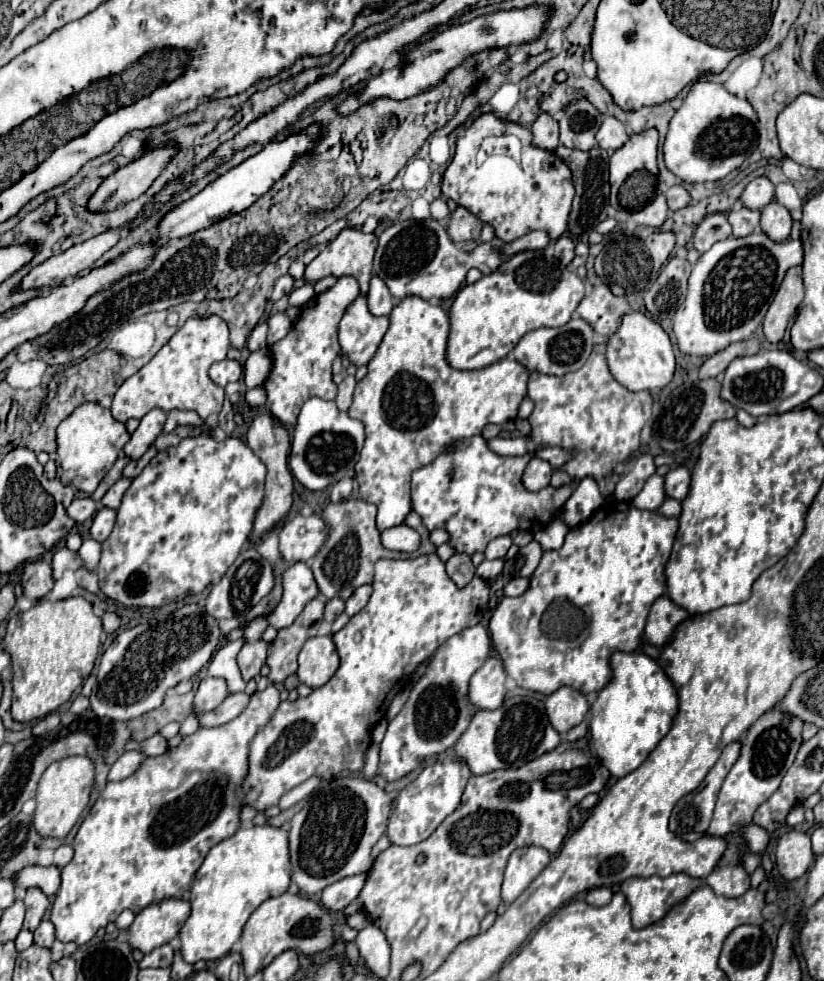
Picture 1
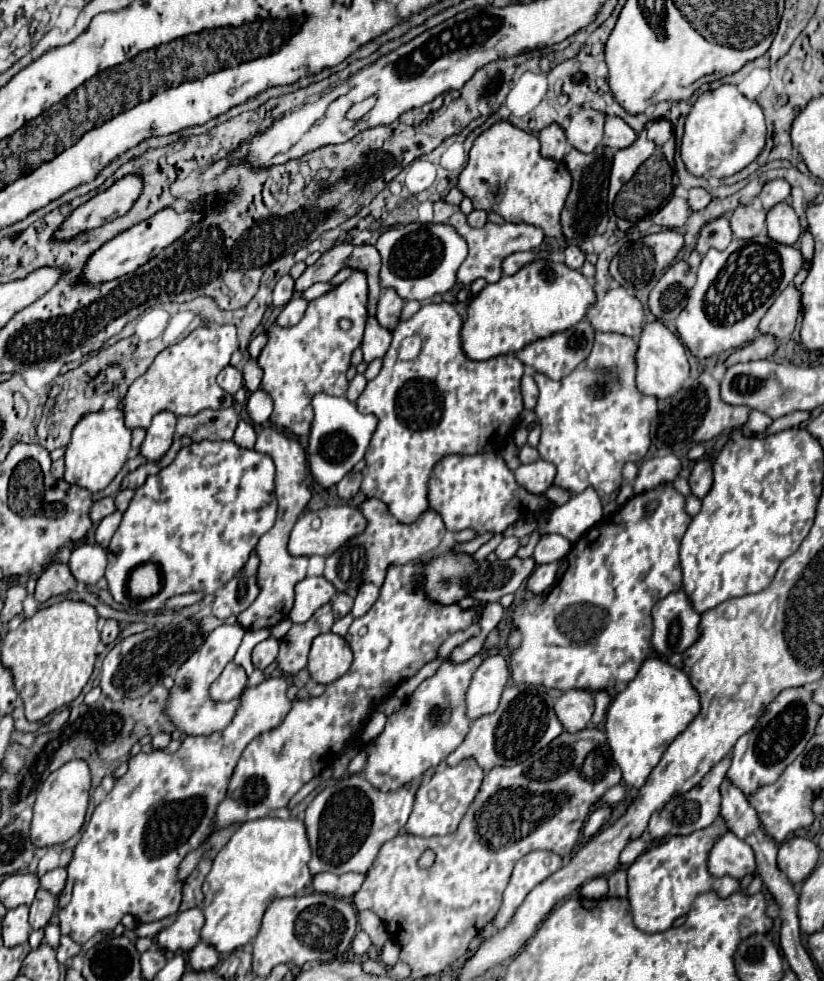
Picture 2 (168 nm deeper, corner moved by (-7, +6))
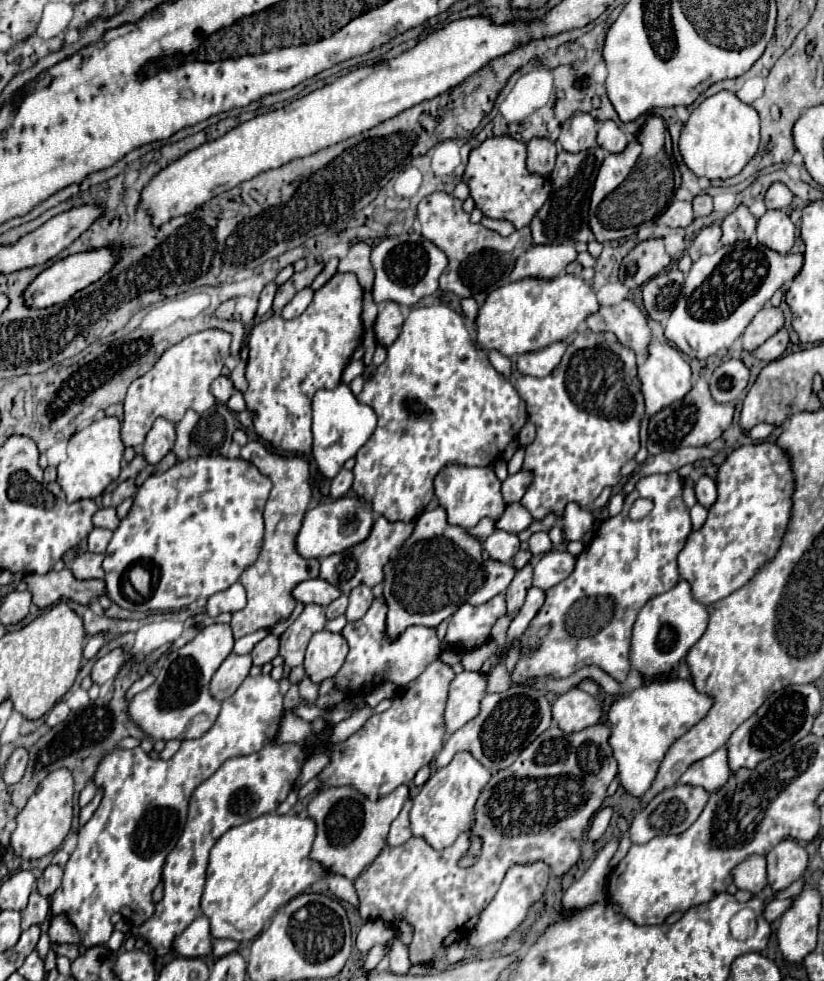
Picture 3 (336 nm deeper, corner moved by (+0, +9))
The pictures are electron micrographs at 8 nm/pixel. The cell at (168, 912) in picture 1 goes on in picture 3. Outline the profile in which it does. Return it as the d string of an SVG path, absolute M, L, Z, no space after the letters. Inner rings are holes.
M205 916L195 918L195 922L175 940L175 952L185 958L203 958L213 950L213 938L209 932L209 920Z

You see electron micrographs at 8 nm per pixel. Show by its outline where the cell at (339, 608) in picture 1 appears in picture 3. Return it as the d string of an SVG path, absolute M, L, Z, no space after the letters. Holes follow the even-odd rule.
M341 594L341 596L339 596L337 600L333 600L325 610L327 610L327 618L329 618L329 620L345 614L345 610L347 610L347 596Z

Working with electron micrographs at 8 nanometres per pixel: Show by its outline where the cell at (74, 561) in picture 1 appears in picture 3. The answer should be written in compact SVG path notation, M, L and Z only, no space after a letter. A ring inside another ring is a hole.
M85 552L77 556L71 564L71 572L77 580L91 580L91 578L103 578L103 554Z

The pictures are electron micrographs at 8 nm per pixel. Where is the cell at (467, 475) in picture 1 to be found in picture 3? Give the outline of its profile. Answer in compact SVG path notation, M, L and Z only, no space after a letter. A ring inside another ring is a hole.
M447 466L435 478L435 496L437 502L447 510L447 520L453 526L473 528L481 518L501 518L505 502L501 496L501 482L495 476L493 468L477 466Z

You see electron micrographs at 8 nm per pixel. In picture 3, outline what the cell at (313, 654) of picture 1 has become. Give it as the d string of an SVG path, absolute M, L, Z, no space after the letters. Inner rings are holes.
M327 630L313 634L303 664L307 676L315 684L323 682L325 678L333 678L343 666L347 650L347 640L341 634L333 634Z

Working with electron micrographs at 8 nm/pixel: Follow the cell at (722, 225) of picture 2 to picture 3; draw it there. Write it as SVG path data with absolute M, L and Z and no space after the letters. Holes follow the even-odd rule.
M711 224L711 226L705 226L695 236L695 240L689 246L689 256L693 262L697 262L703 254L713 254L719 246L721 246L721 228L719 224Z

